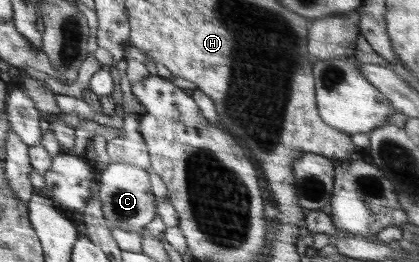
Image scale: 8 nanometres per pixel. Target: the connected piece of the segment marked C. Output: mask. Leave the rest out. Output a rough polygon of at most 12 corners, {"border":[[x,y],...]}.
{"border":[[111,162],[100,174],[113,227],[145,232],[159,215],[151,170]]}

